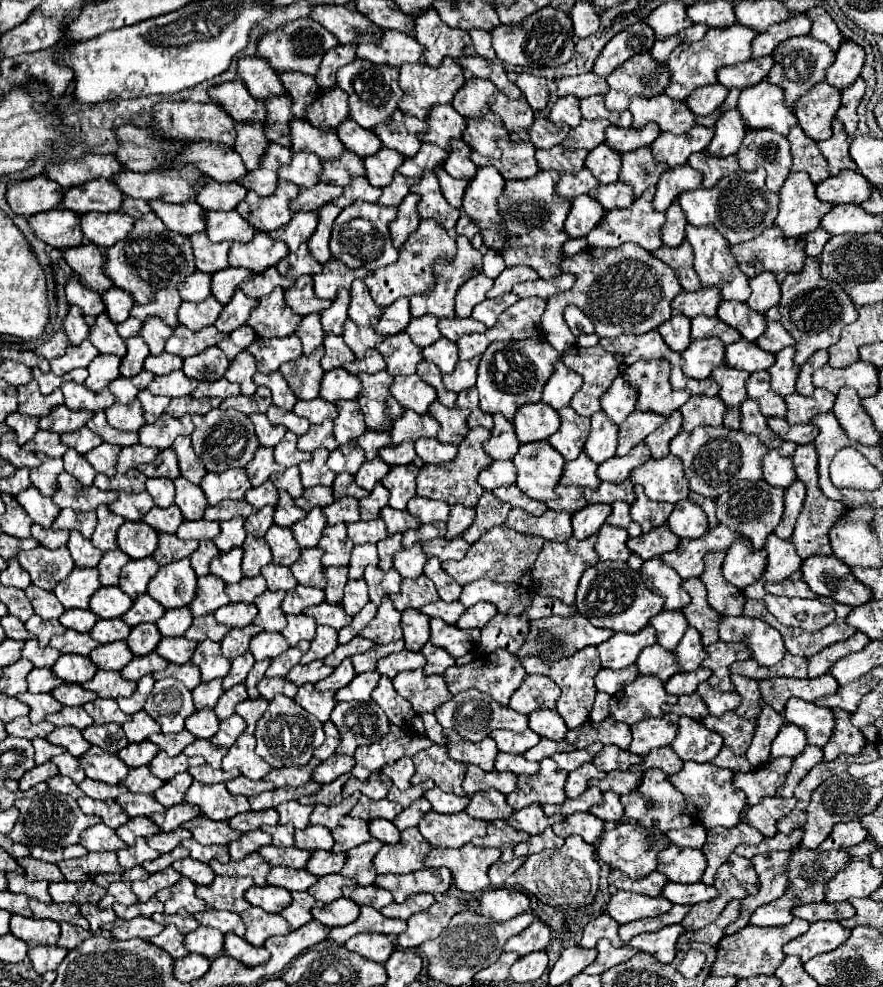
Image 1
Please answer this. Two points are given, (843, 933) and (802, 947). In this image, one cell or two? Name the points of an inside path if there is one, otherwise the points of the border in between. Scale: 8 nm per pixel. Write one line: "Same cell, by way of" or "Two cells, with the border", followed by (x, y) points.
Same cell, by way of (821, 935)

